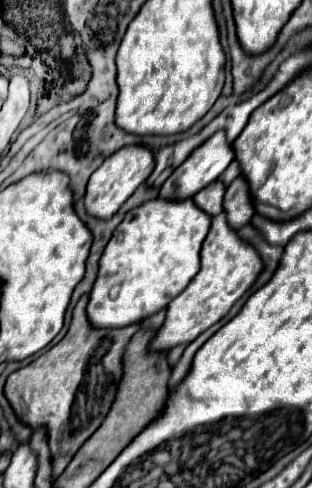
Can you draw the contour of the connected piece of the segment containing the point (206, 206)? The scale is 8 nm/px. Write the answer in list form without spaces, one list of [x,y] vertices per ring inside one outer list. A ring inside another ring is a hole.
[[[216,180],[214,184],[210,184],[210,188],[204,188],[202,192],[198,192],[198,196],[194,196],[194,204],[204,210],[208,216],[218,216],[218,212],[222,212],[222,198],[224,198],[224,184],[220,180]]]

